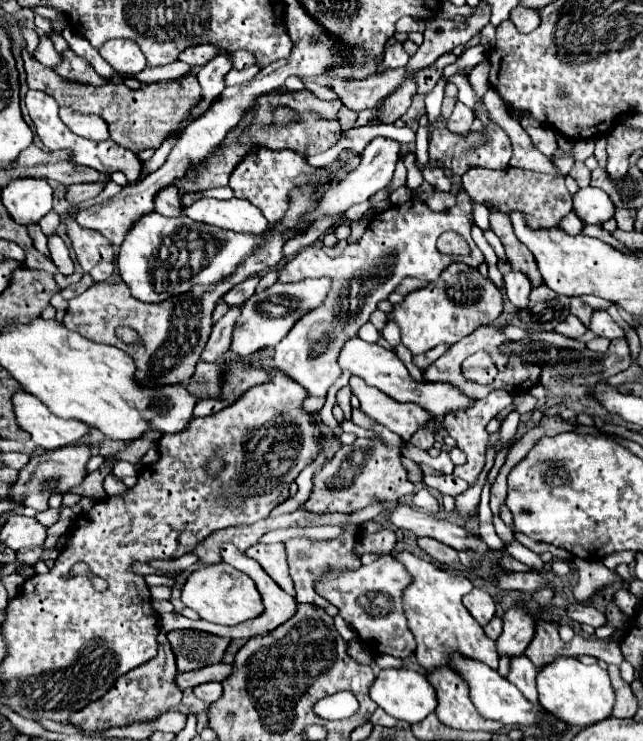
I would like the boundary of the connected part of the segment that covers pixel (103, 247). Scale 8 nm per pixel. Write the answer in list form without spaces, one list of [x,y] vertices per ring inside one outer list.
[[[72,211],[68,213],[64,223],[66,223],[66,235],[72,241],[72,249],[76,253],[78,263],[82,265],[84,273],[88,273],[98,261],[114,261],[114,249],[102,233],[80,227],[76,223]]]

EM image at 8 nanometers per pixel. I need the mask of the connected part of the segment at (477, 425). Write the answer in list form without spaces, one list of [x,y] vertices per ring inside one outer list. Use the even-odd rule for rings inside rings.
[[[494,389],[486,399],[474,401],[474,407],[470,407],[470,411],[454,411],[454,413],[444,417],[444,427],[446,427],[448,435],[456,441],[456,447],[462,449],[468,455],[468,463],[454,469],[456,477],[460,477],[464,481],[476,481],[478,479],[478,475],[480,475],[480,471],[484,469],[484,463],[486,463],[486,443],[488,443],[486,425],[488,425],[490,419],[494,419],[494,415],[498,411],[502,411],[510,403],[512,403],[512,395],[508,391]]]

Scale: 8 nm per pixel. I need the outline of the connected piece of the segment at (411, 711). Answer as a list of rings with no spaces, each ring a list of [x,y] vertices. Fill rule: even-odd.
[[[382,669],[380,675],[376,677],[374,685],[370,687],[370,697],[372,701],[384,709],[388,715],[392,715],[398,721],[406,721],[408,725],[416,725],[424,721],[430,713],[434,713],[438,699],[432,683],[428,681],[426,673],[418,673],[412,669]]]

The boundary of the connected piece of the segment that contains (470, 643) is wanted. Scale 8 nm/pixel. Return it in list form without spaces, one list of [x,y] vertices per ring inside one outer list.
[[[394,553],[398,561],[404,563],[408,573],[414,577],[410,587],[404,591],[404,613],[408,619],[408,627],[416,637],[416,659],[426,673],[432,673],[436,667],[450,667],[450,655],[458,653],[468,659],[476,659],[486,663],[492,669],[498,669],[498,651],[496,643],[486,637],[484,629],[474,623],[474,617],[462,605],[462,597],[474,587],[462,573],[448,573],[438,569],[436,565],[408,553]]]

